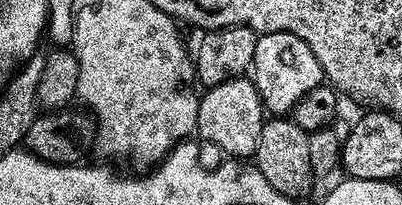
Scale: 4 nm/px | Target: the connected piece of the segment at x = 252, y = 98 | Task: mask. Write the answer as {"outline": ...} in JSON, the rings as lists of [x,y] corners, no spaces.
{"outline":[[[236,77],[227,79],[221,85],[206,88],[199,95],[197,125],[195,126],[198,138],[201,137],[205,142],[220,147],[227,154],[224,156],[254,156],[264,122],[265,108],[250,78]]]}

